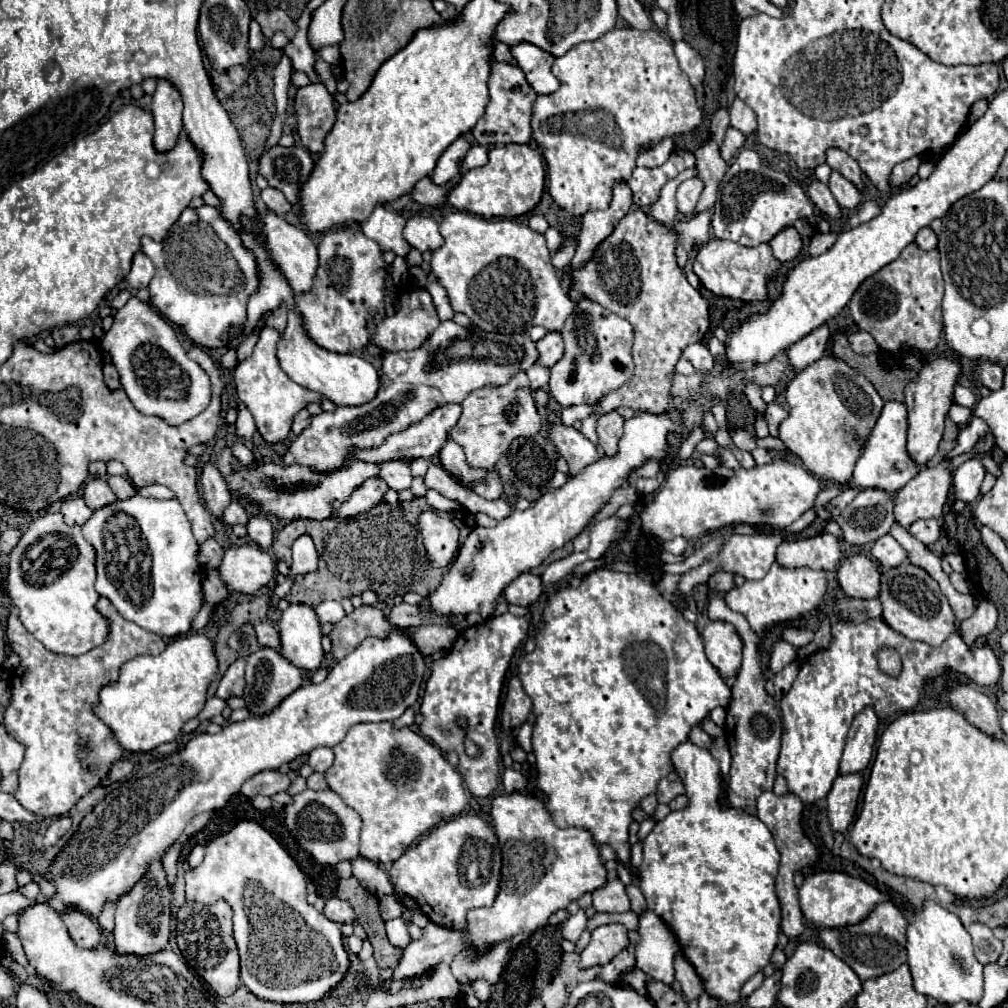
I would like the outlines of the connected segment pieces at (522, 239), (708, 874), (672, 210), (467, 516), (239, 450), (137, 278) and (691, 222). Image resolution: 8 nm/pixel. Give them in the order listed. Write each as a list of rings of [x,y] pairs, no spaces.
[[[464,211],[446,215],[440,233],[444,245],[432,253],[430,263],[456,313],[468,315],[482,331],[526,333],[534,325],[562,331],[576,303],[558,281],[544,235],[510,219],[484,219]]]
[[[690,741],[682,743],[682,745],[678,745],[672,751],[672,765],[674,765],[674,771],[678,773],[678,777],[684,783],[688,805],[684,809],[680,809],[680,811],[672,811],[664,821],[656,823],[656,827],[644,839],[644,861],[640,865],[640,881],[638,881],[638,885],[640,885],[642,895],[648,901],[648,909],[654,911],[670,927],[670,931],[674,933],[674,937],[676,937],[676,941],[678,941],[678,945],[680,945],[686,961],[694,967],[696,975],[704,983],[706,993],[710,997],[714,997],[716,1001],[730,1005],[730,1003],[736,1003],[740,999],[742,985],[752,975],[756,975],[758,971],[762,971],[768,965],[768,961],[772,957],[772,951],[776,949],[776,943],[778,943],[778,933],[780,933],[780,903],[778,903],[778,897],[776,897],[774,879],[776,879],[776,873],[778,873],[780,853],[776,849],[776,843],[774,843],[774,837],[772,837],[770,829],[762,821],[758,821],[758,817],[746,815],[742,809],[722,809],[722,807],[718,807],[718,795],[720,795],[720,787],[722,787],[720,767],[718,767],[716,759],[710,755],[708,749],[700,749],[694,743],[690,743]]]
[[[694,169],[682,171],[676,179],[672,179],[670,183],[666,183],[666,185],[662,187],[658,201],[652,205],[652,211],[650,211],[650,215],[652,215],[658,223],[662,223],[662,225],[666,225],[666,227],[672,227],[672,225],[674,225],[674,217],[676,217],[676,213],[678,213],[678,211],[676,211],[676,199],[674,199],[676,187],[678,187],[682,181],[690,179],[690,177],[696,177],[696,171],[694,171]]]
[[[460,509],[460,511],[454,511],[454,513],[442,513],[442,515],[450,521],[454,521],[454,525],[458,525],[460,537],[468,537],[472,533],[472,529],[476,527],[476,521],[474,521],[472,513],[466,511],[466,509]]]
[[[236,441],[236,443],[232,445],[232,453],[234,453],[234,457],[240,461],[240,465],[244,465],[244,467],[252,467],[252,465],[254,465],[252,451],[248,449],[248,445],[246,445],[246,443]]]
[[[138,251],[138,253],[134,255],[132,269],[130,269],[130,273],[126,275],[128,285],[130,285],[132,289],[148,287],[152,275],[154,275],[154,265],[152,265],[152,261],[150,261],[142,251]]]
[[[704,209],[700,213],[696,213],[694,217],[680,221],[674,227],[674,233],[678,235],[678,247],[676,247],[676,259],[678,265],[684,269],[688,253],[694,247],[702,247],[710,241],[710,211]]]

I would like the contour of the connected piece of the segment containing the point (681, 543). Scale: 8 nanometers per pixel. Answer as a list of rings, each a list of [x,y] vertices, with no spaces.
[[[676,537],[676,539],[666,541],[666,543],[664,543],[664,549],[670,551],[670,553],[674,553],[674,555],[680,555],[680,553],[684,553],[686,545],[688,545],[688,541],[686,541],[684,537]]]

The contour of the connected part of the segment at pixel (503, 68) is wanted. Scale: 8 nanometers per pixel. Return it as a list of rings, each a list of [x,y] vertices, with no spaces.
[[[490,59],[490,101],[486,105],[484,115],[478,119],[478,123],[472,129],[472,135],[476,143],[480,145],[506,145],[506,143],[530,143],[532,139],[532,103],[536,101],[534,89],[524,79],[524,73],[516,65],[498,63]]]

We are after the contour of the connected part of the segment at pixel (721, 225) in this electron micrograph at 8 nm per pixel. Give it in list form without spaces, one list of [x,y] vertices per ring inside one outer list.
[[[742,149],[720,181],[712,217],[712,235],[716,239],[728,239],[746,247],[756,247],[770,241],[796,219],[806,219],[812,213],[814,203],[798,183],[786,177],[784,171],[774,171],[760,163],[756,151]]]

